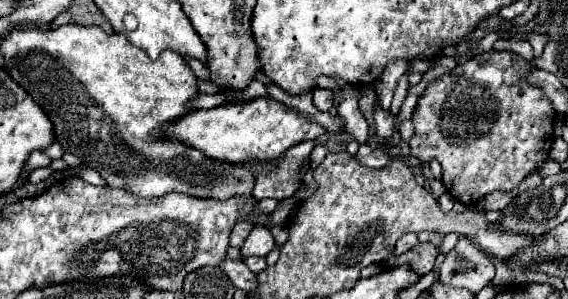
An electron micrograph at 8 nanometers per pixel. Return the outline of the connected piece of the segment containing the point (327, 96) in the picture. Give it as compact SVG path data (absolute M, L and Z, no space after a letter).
M315 88L315 90L313 90L313 104L315 104L317 110L329 112L331 106L335 104L335 102L333 102L333 92L331 92L331 90L325 90L325 88Z

